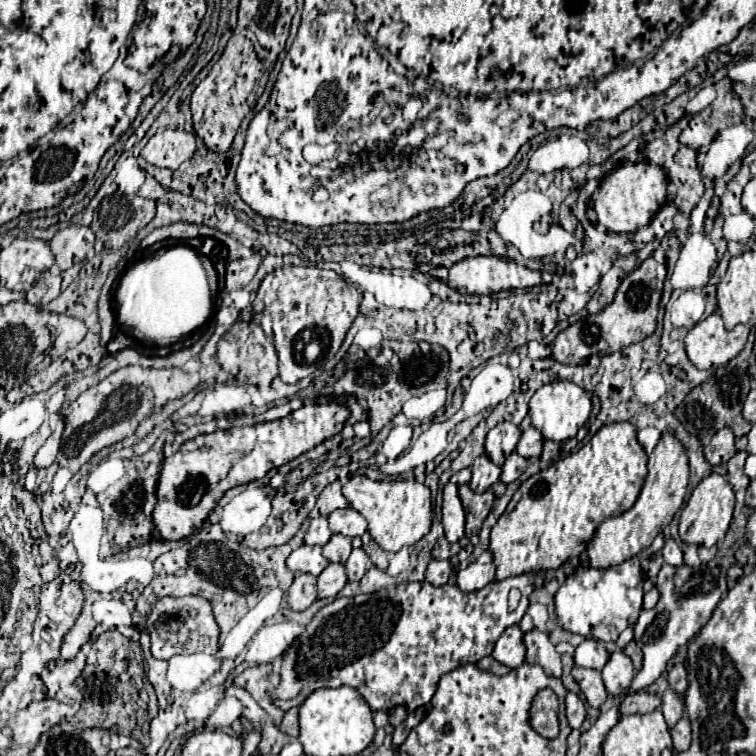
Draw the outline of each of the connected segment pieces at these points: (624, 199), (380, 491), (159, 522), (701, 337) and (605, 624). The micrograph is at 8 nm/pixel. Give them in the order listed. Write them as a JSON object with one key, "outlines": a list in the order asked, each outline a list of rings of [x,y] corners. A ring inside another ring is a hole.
{"outlines":[[[[650,162],[628,164],[612,170],[598,188],[598,198],[594,210],[598,214],[598,222],[606,226],[610,232],[636,232],[642,226],[648,226],[656,212],[666,204],[668,194],[668,178],[662,168],[652,166]]],[[[366,476],[350,478],[350,482],[342,488],[348,504],[358,510],[368,520],[368,532],[374,542],[386,552],[398,552],[402,546],[412,546],[420,538],[430,532],[432,524],[432,500],[430,490],[416,480],[392,480],[392,482],[376,482]]],[[[304,402],[300,410],[290,412],[286,418],[254,426],[216,430],[184,442],[178,454],[164,460],[160,472],[158,502],[152,514],[156,530],[164,540],[188,538],[202,526],[226,490],[260,480],[272,468],[286,464],[332,438],[336,434],[336,426],[344,424],[348,416],[350,410],[344,404],[332,402],[320,406],[316,402]]],[[[716,310],[712,316],[698,322],[688,332],[688,336],[684,338],[686,354],[690,362],[700,370],[722,366],[740,354],[748,340],[748,332],[750,330],[744,324],[726,330],[720,312]]],[[[630,558],[616,568],[608,568],[606,572],[594,568],[580,570],[570,576],[554,596],[556,622],[572,634],[596,638],[602,642],[616,642],[622,630],[628,626],[632,628],[638,622],[644,598],[642,582],[644,574],[638,558]]]]}

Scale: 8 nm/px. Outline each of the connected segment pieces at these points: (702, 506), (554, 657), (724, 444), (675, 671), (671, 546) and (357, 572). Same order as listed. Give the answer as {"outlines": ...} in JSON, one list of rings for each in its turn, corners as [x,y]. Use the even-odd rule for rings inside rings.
{"outlines":[[[[710,474],[698,488],[694,488],[686,508],[682,510],[680,516],[680,540],[686,544],[696,544],[702,546],[706,544],[708,548],[714,546],[720,538],[726,536],[726,530],[732,520],[732,510],[734,510],[734,490],[728,484],[728,480],[720,474]]],[[[532,630],[524,634],[524,644],[526,644],[526,662],[528,664],[538,664],[544,668],[548,676],[560,678],[562,676],[562,662],[560,654],[554,650],[554,644],[548,640],[546,632]]],[[[724,428],[724,430],[716,432],[714,438],[710,440],[710,444],[704,448],[704,456],[712,466],[726,464],[734,454],[736,454],[734,434],[730,432],[730,428]]],[[[682,662],[672,666],[672,670],[668,672],[668,682],[670,682],[670,688],[674,688],[678,694],[684,694],[684,690],[688,688],[688,674]]],[[[666,540],[662,556],[664,556],[664,562],[668,562],[672,566],[682,566],[684,564],[682,562],[682,550],[680,550],[680,546],[674,540]]],[[[358,548],[358,550],[352,550],[352,554],[350,554],[350,558],[348,558],[348,562],[344,566],[346,566],[348,580],[354,582],[354,580],[360,580],[368,572],[368,568],[372,564],[370,564],[370,558],[366,556],[366,552],[362,548]]]]}

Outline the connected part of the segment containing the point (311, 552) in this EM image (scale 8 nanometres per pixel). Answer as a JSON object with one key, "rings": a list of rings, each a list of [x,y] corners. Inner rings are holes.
{"rings":[[[300,546],[296,548],[288,560],[286,566],[294,572],[308,572],[312,576],[318,576],[330,562],[322,556],[322,546]]]}

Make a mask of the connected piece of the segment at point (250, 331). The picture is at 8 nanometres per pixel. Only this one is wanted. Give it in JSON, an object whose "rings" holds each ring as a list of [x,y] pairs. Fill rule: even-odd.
{"rings":[[[236,322],[226,336],[220,338],[218,342],[218,362],[220,366],[236,376],[244,384],[254,384],[258,388],[270,386],[270,382],[278,376],[278,356],[274,344],[264,336],[262,328],[254,322]]]}

